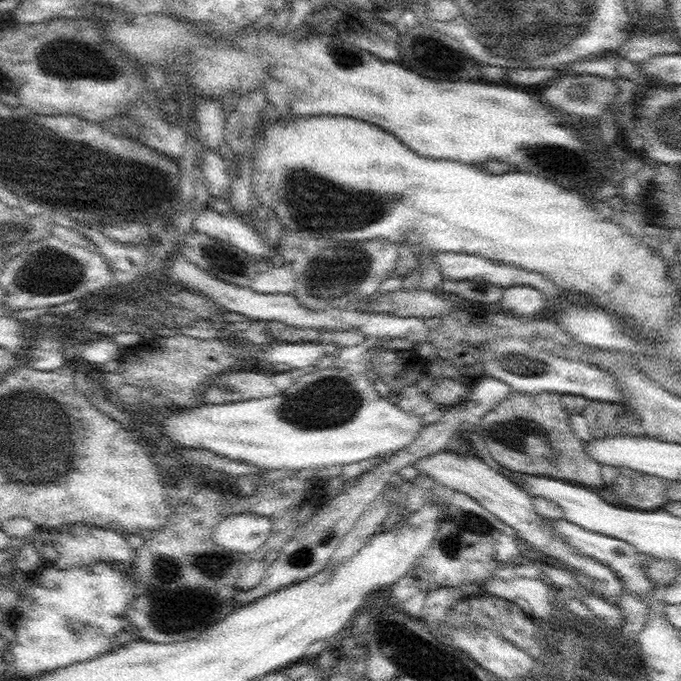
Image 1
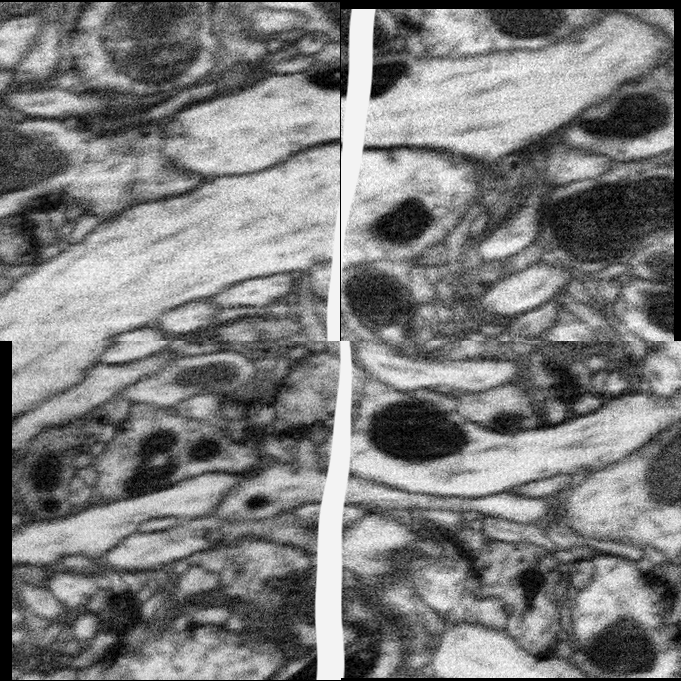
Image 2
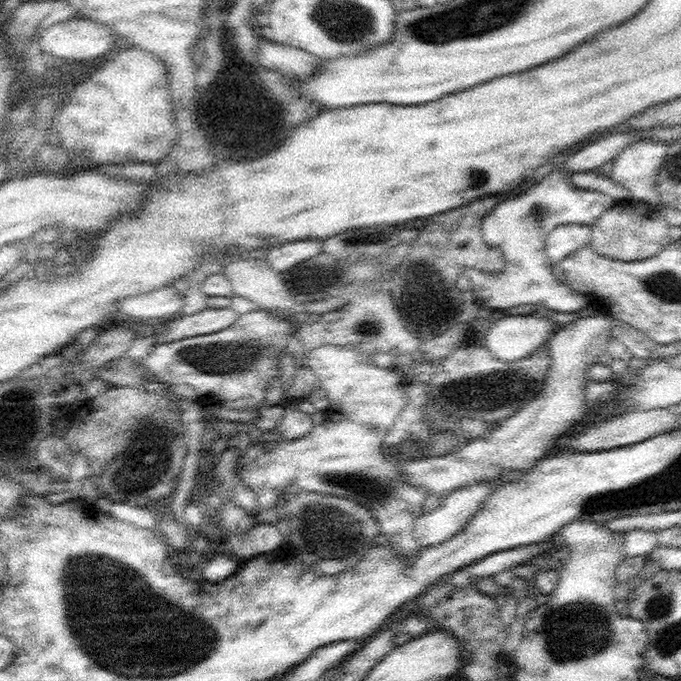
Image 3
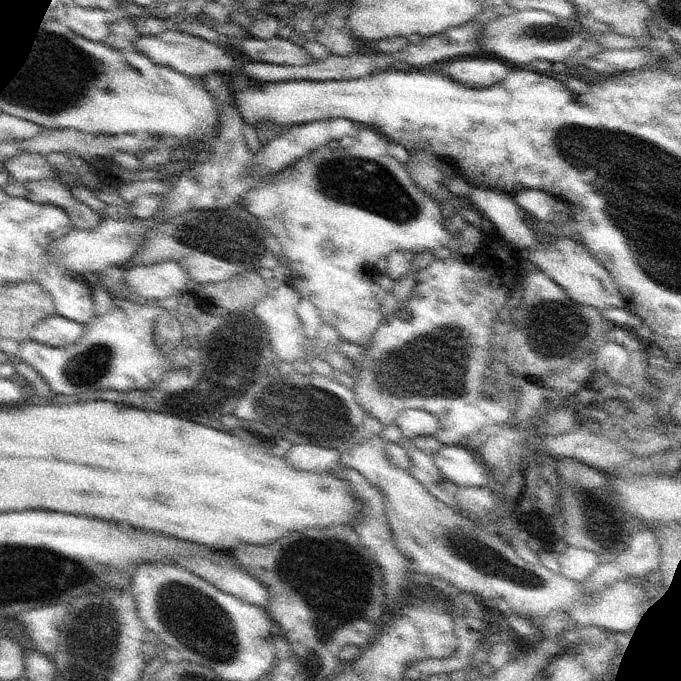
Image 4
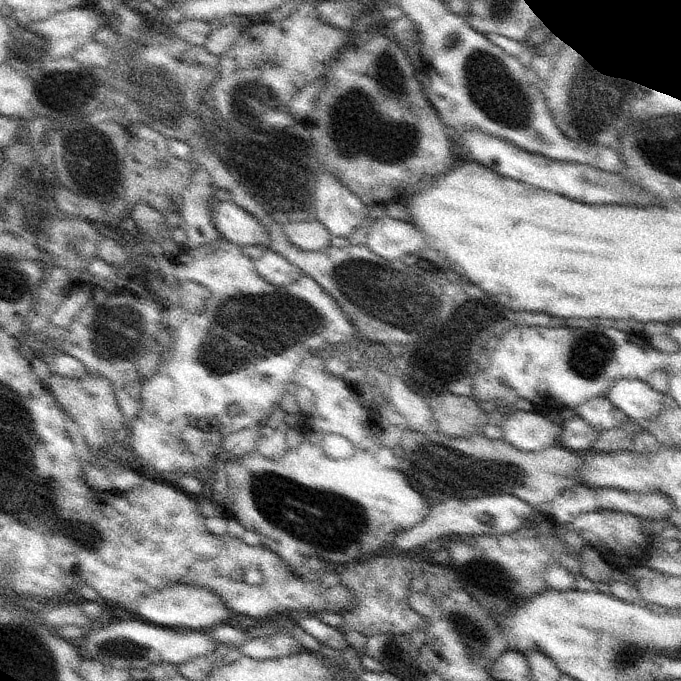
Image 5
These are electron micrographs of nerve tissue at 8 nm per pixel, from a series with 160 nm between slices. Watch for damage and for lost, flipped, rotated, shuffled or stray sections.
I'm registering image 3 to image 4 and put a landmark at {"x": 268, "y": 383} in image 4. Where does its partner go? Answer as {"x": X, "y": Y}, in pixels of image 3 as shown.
{"x": 384, "y": 281}

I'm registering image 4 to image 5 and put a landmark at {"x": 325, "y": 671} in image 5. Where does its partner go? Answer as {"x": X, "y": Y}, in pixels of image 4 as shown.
{"x": 325, "y": 28}

